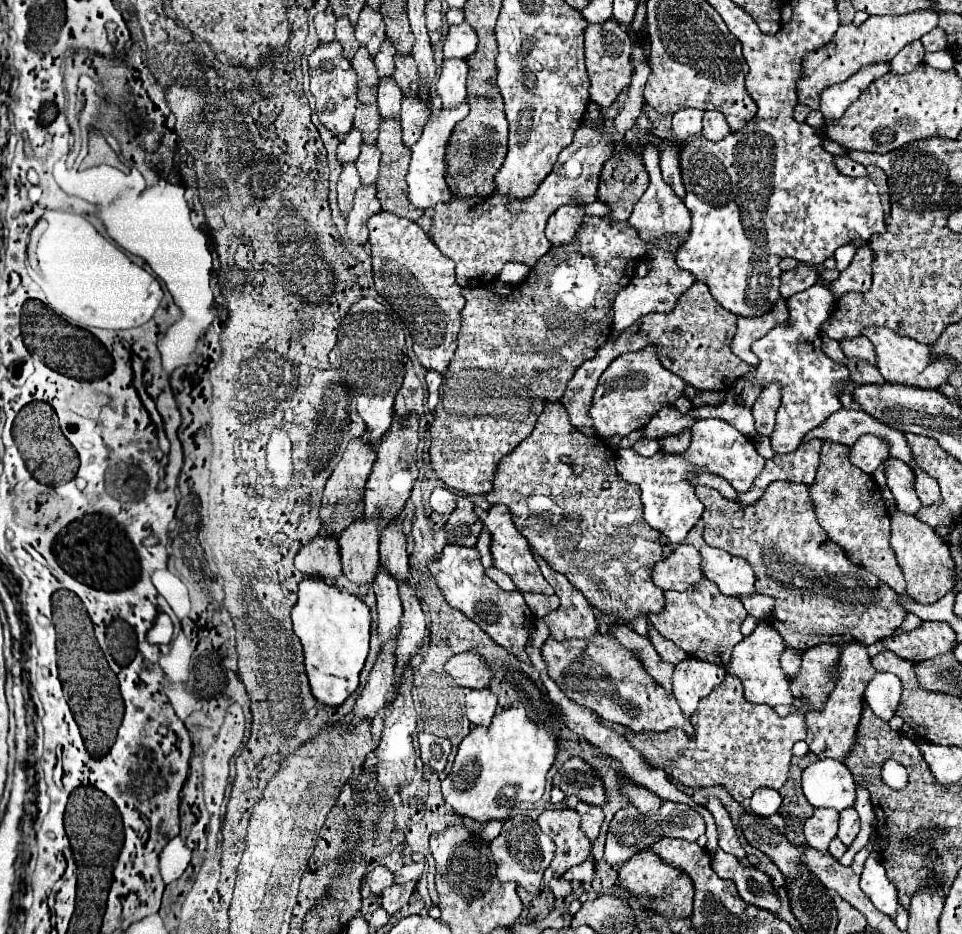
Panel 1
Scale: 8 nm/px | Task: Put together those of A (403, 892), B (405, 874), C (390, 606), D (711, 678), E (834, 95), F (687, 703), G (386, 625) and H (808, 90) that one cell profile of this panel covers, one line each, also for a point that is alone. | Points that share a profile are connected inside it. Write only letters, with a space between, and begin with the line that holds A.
A
B
C G
D F
E
H

